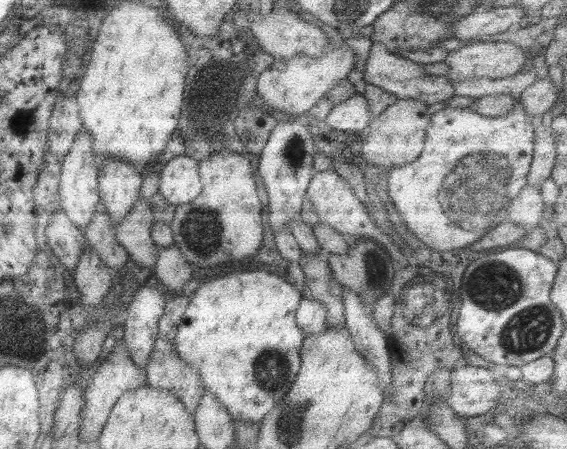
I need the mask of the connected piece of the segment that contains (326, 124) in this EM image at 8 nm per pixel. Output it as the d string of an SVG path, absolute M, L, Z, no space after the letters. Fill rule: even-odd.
M352 95L350 98L334 105L327 113L324 120L318 127L325 132L335 128L344 132L361 134L370 117L368 116L368 104L362 95Z

